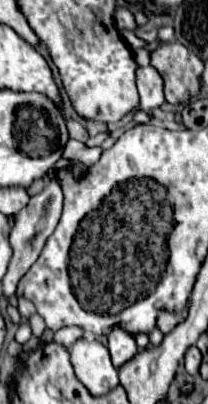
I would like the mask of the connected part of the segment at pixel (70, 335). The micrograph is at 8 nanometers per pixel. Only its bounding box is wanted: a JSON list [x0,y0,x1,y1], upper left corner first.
[54,326,84,348]

